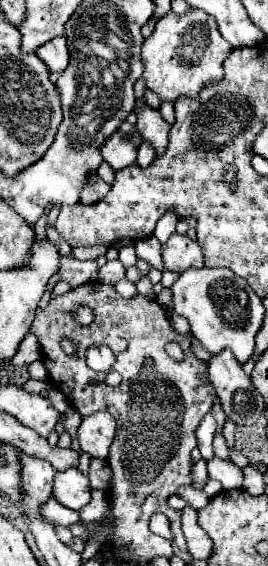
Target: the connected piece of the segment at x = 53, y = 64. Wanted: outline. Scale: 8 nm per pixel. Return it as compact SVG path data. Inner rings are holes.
M52 39L52 43L44 43L44 47L38 47L36 55L44 59L44 65L48 67L50 73L62 73L64 67L68 65L68 49L66 49L66 39Z

